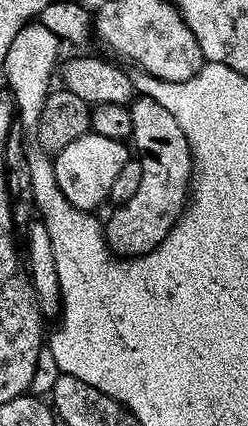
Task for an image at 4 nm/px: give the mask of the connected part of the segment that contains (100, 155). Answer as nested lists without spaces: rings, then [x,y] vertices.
[[[96,132],[80,135],[80,139],[72,139],[68,147],[64,147],[53,158],[54,181],[64,191],[68,203],[77,209],[94,211],[94,208],[110,196],[110,188],[126,163],[139,156],[138,138],[133,134],[125,136],[122,141],[110,139]]]

